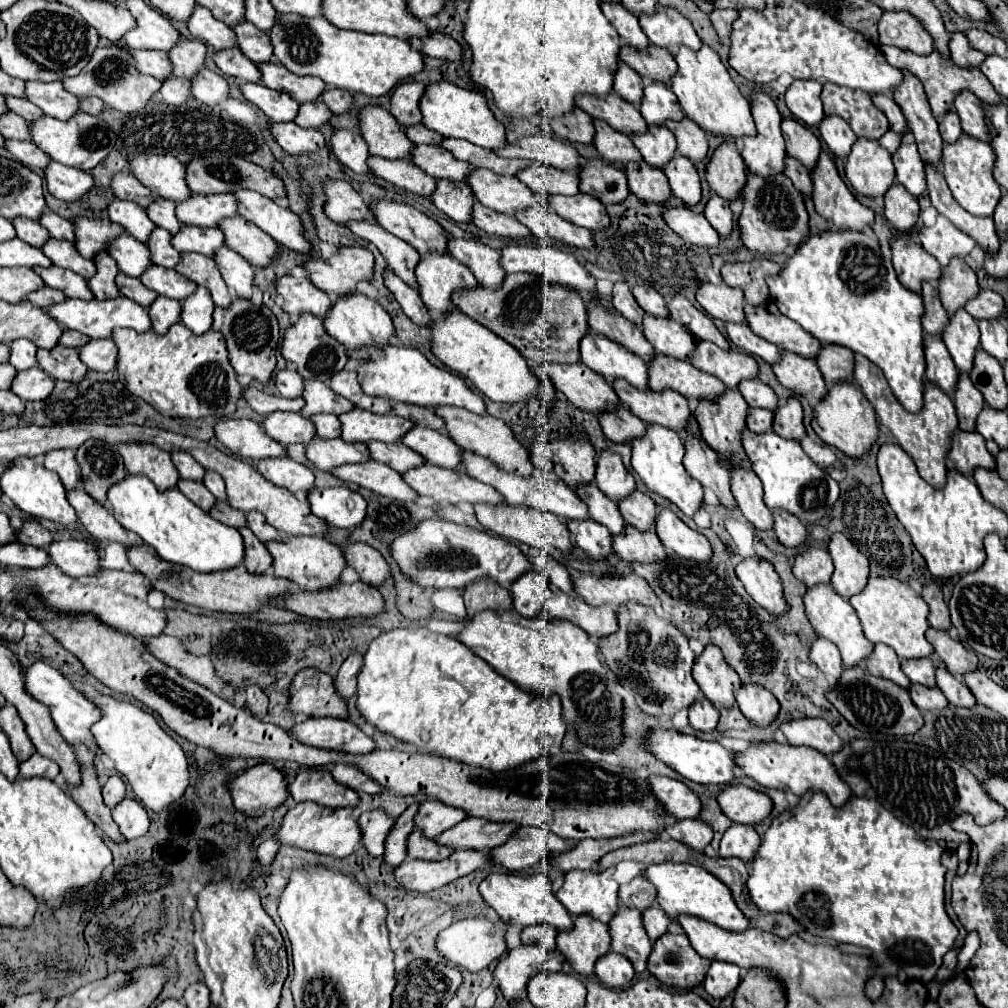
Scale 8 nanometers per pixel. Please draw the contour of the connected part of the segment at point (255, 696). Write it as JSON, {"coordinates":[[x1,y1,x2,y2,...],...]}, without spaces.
{"coordinates":[[249,685,245,689,245,705,247,709,255,715,255,717,265,717,267,715,267,705,269,705,269,697,265,695,265,691,261,687,255,687,255,685]]}

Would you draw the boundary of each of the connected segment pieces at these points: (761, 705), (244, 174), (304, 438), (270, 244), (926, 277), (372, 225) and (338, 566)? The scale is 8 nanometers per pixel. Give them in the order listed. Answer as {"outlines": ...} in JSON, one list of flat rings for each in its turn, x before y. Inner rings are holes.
{"outlines":[[[757,683,741,685,735,691,735,699,741,713,759,727,767,727,769,723,773,723,779,713,779,701,775,699,775,695]],[[203,157,193,159,185,165,185,181,193,193,233,193,237,189,253,189,269,199,285,197,285,185,279,177,271,175,263,167,257,167,241,157]],[[269,413,263,421,263,429,265,433,275,439,281,445,289,445,289,443,309,443,309,439,315,437,315,427,313,423,299,415,299,413]],[[241,215,221,219,219,229,225,235,229,249,237,251,255,267,265,267,277,257,277,243,271,235,261,231,255,223,249,223]],[[893,237,891,253,897,277,907,289,919,293,921,281,937,281,941,277,941,265,921,247,921,243]],[[351,221,345,223,357,237,371,241,381,255,387,261,387,267,399,275,401,279,405,279,405,283,409,283,411,287,417,289,417,279,415,279,415,265,419,259,419,253,405,243,403,239,393,237,389,231,385,231,381,225,377,225,375,221]],[[297,535,287,541,269,541,265,547,273,557,273,573,297,583,305,591,317,591,321,587,329,587,327,583,337,583,341,571,347,567,343,551,323,537]]]}

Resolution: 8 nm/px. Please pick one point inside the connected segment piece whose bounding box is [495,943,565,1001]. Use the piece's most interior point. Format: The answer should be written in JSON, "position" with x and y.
{"position":[512,975]}

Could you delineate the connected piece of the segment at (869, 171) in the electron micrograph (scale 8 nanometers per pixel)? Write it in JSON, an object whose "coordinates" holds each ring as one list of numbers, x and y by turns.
{"coordinates":[[859,137,845,159,845,177,851,187,867,197,885,195,895,181,891,153,877,141]]}

